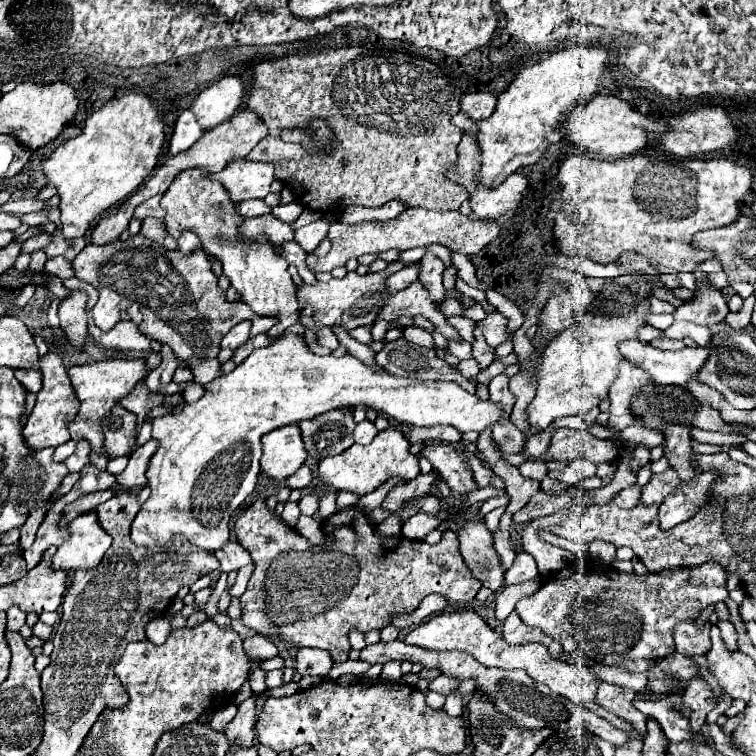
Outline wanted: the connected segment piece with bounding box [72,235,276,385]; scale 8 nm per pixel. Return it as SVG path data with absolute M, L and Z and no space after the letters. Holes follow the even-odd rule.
M134 235L126 241L114 241L108 245L86 245L72 261L72 267L78 279L92 283L100 293L98 303L92 307L92 317L102 331L112 329L120 321L120 311L128 311L142 335L160 341L162 345L170 345L176 357L184 361L198 355L196 351L202 347L200 361L190 361L190 371L194 373L196 383L206 385L220 377L220 363L210 353L218 353L218 341L226 331L244 320L251 320L250 337L255 337L272 328L276 319L260 317L244 303L237 302L237 307L228 303L224 289L218 285L218 277L210 269L206 251L198 247L194 253L204 255L192 255L186 259L180 251L164 249L156 241ZM186 319L190 323L188 337Z

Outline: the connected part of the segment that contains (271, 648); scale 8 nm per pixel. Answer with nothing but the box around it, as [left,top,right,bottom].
[244,635,278,661]

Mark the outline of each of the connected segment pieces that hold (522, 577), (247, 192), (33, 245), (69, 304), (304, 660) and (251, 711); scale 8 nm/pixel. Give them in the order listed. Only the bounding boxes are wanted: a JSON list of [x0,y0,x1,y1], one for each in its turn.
[[506,551,540,585],[212,159,275,203],[22,233,52,251],[58,289,90,349],[296,647,334,677],[224,695,256,747]]

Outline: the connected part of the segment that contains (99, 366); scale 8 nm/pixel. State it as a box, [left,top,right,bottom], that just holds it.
[68,359,150,453]

